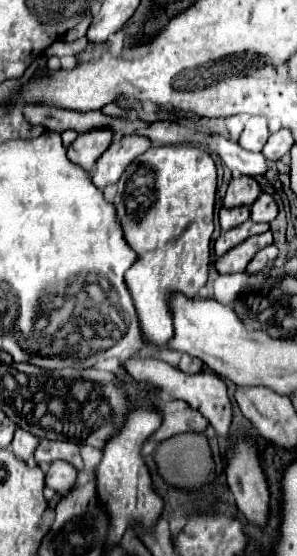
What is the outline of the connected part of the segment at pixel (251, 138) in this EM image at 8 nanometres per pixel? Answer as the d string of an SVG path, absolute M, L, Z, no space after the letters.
M254 121L254 125L252 123L248 123L246 127L244 127L244 131L242 131L242 135L240 135L240 139L238 139L238 145L242 147L242 149L250 149L250 151L260 151L262 147L264 147L264 143L266 143L266 139L268 139L268 127L264 127L262 123L258 123L258 121Z

